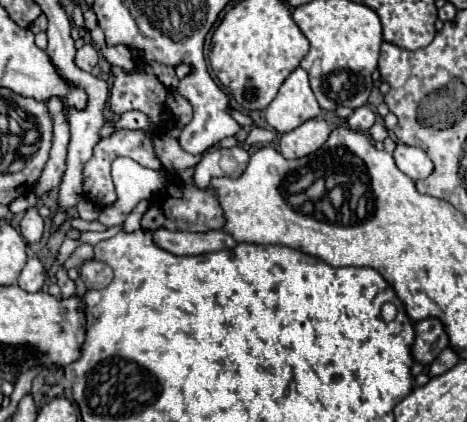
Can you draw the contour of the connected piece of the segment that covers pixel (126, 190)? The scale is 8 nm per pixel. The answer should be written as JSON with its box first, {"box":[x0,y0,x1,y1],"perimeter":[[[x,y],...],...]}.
{"box":[99,158,171,226],"perimeter":[[[117,158],[113,162],[113,182],[117,186],[115,204],[107,206],[99,214],[99,222],[105,226],[121,224],[127,214],[145,198],[153,198],[165,188],[165,178],[171,174],[167,168],[149,170],[131,158]]]}

